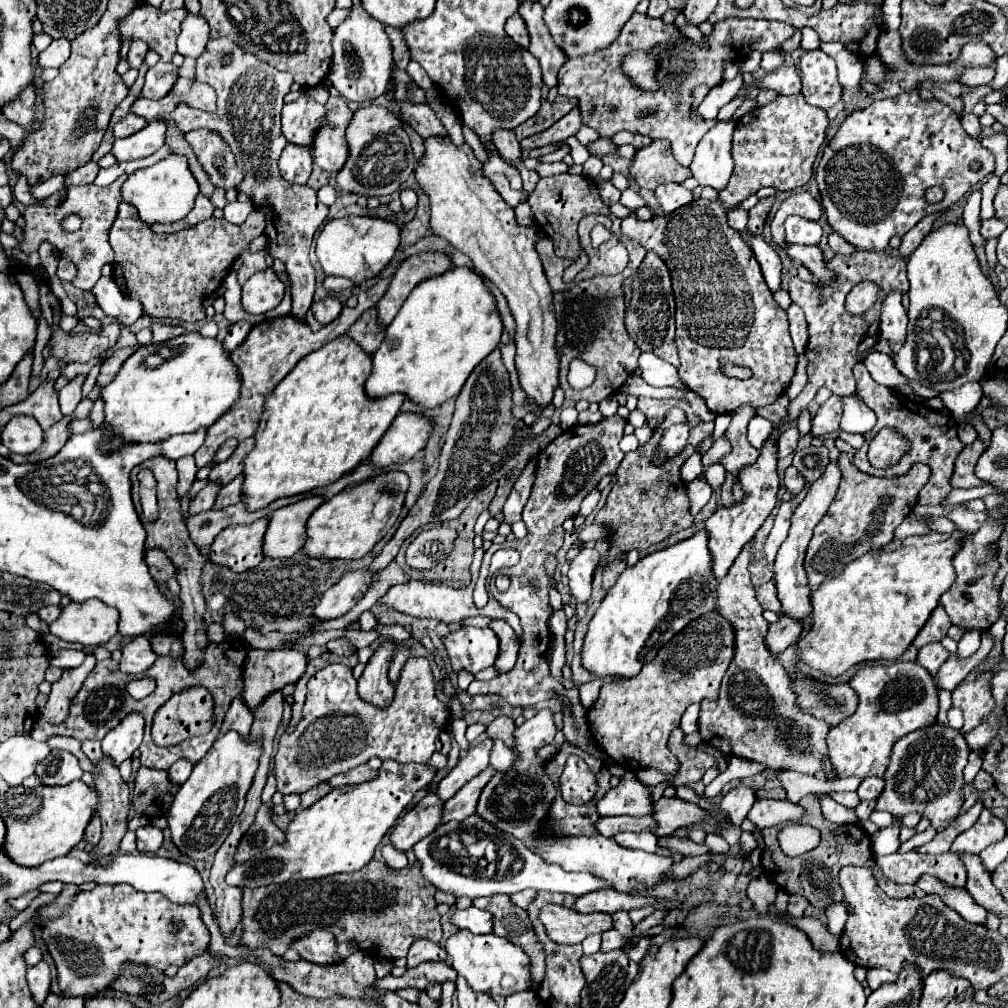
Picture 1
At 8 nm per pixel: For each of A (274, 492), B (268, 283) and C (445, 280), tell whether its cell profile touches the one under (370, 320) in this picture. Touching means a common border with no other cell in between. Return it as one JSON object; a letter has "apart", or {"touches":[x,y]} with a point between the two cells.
{"A":{"touches":[358,344]},"B":"apart","C":{"touches":[382,341]}}

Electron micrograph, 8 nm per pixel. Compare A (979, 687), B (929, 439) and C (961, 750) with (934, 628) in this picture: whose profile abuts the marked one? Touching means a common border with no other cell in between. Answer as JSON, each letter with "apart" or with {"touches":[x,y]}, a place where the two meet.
{"A":"apart","B":"apart","C":"apart"}

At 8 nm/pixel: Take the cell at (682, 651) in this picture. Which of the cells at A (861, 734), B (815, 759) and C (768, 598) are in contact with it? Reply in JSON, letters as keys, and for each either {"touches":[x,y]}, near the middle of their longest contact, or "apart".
{"A":"apart","B":{"touches":[732,658]},"C":"apart"}

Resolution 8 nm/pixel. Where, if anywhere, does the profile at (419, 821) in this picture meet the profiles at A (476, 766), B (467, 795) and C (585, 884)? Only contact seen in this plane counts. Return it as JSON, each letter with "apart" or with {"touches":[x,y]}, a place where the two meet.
{"A":{"touches":[439,797]},"B":{"touches":[442,812]},"C":{"touches":[426,835]}}

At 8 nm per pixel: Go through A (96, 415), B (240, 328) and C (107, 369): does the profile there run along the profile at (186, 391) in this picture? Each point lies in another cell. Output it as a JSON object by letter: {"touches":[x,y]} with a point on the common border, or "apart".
{"A":{"touches":[104,407]},"B":{"touches":[225,347]},"C":{"touches":[120,367]}}

